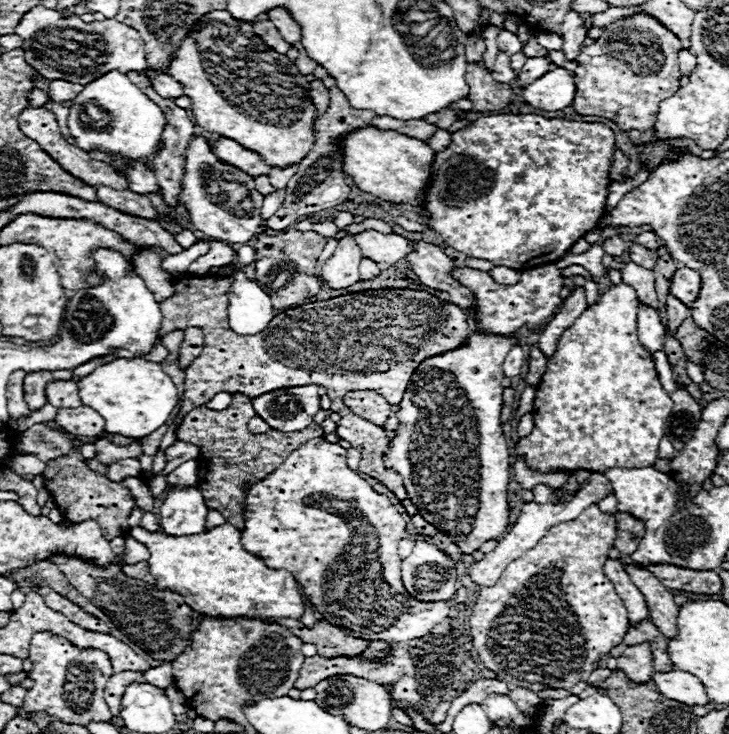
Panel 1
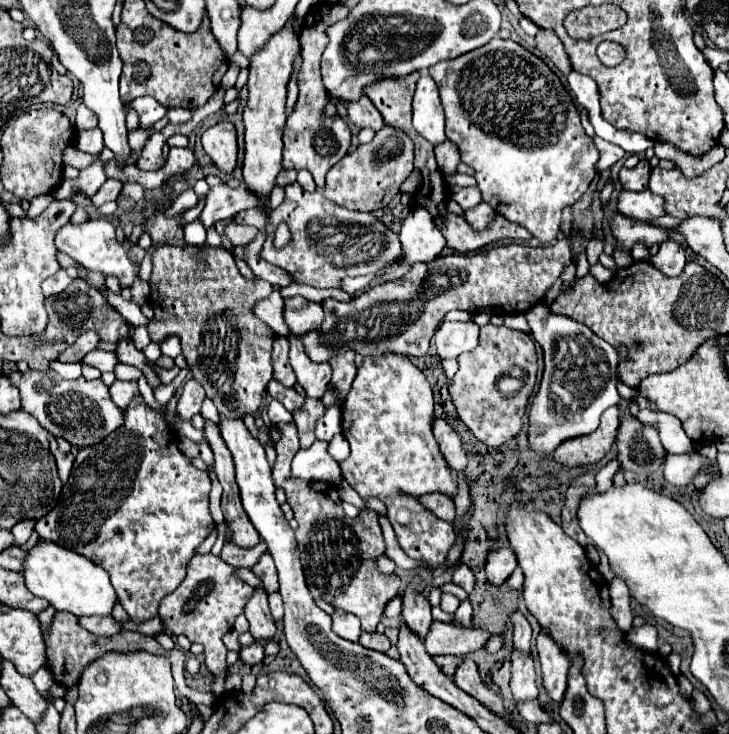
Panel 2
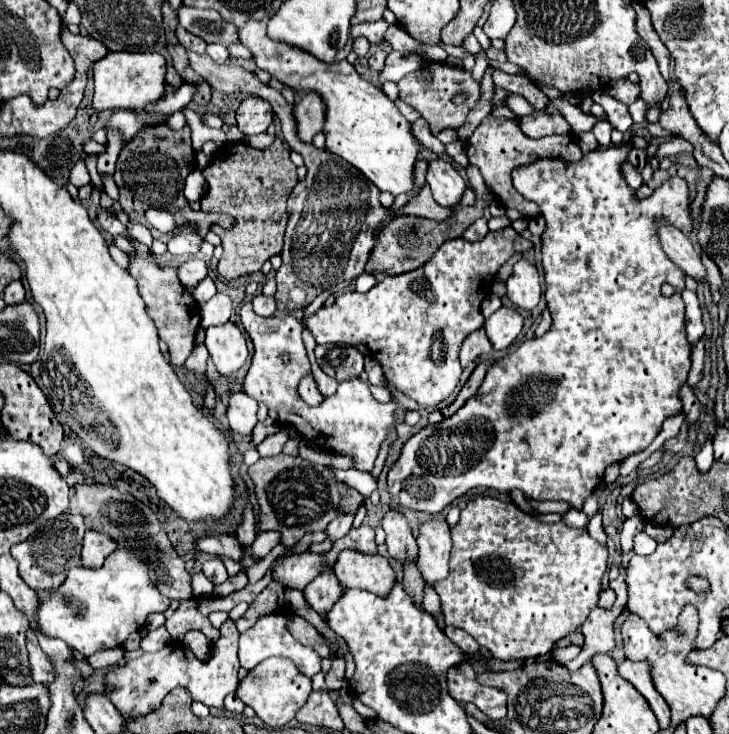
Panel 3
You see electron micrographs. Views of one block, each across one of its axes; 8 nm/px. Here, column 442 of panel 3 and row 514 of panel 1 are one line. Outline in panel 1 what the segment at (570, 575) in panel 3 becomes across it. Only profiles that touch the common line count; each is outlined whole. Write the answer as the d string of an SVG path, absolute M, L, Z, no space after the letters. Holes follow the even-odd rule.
M592 504L578 518L552 526L532 550L504 570L494 586L480 588L470 616L470 636L480 660L498 680L534 692L546 688L570 690L576 682L586 682L598 668L596 662L622 642L630 626L628 612L612 582L604 576L604 562L616 540L616 524L614 514L604 514L598 504Z

